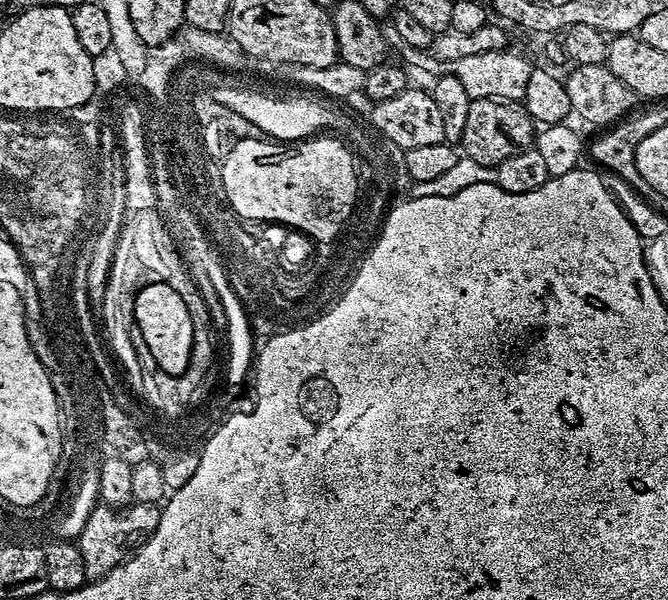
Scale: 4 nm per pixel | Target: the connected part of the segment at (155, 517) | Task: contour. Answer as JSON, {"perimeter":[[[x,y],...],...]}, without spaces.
{"perimeter":[[[133,502],[127,508],[118,509],[110,504],[97,503],[78,537],[88,581],[100,580],[106,574],[110,574],[110,570],[114,570],[123,560],[128,559],[148,539],[159,521],[160,508],[154,504]]]}

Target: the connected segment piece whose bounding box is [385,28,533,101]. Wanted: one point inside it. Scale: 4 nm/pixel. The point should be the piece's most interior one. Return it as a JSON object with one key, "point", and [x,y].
{"point":[504,75]}

